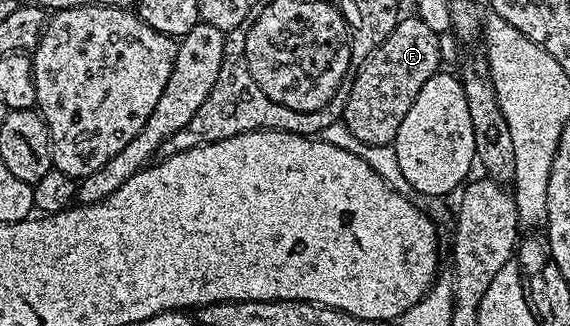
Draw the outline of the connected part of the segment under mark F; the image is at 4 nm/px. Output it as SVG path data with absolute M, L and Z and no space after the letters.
M418 17L402 18L395 30L375 49L368 59L360 64L361 72L355 75L351 87L351 97L347 97L347 105L343 121L359 141L367 141L367 145L390 146L396 140L399 133L399 125L403 125L403 117L407 117L407 109L419 97L419 89L427 85L432 75L438 74L441 63L441 43L439 35L433 32Z

